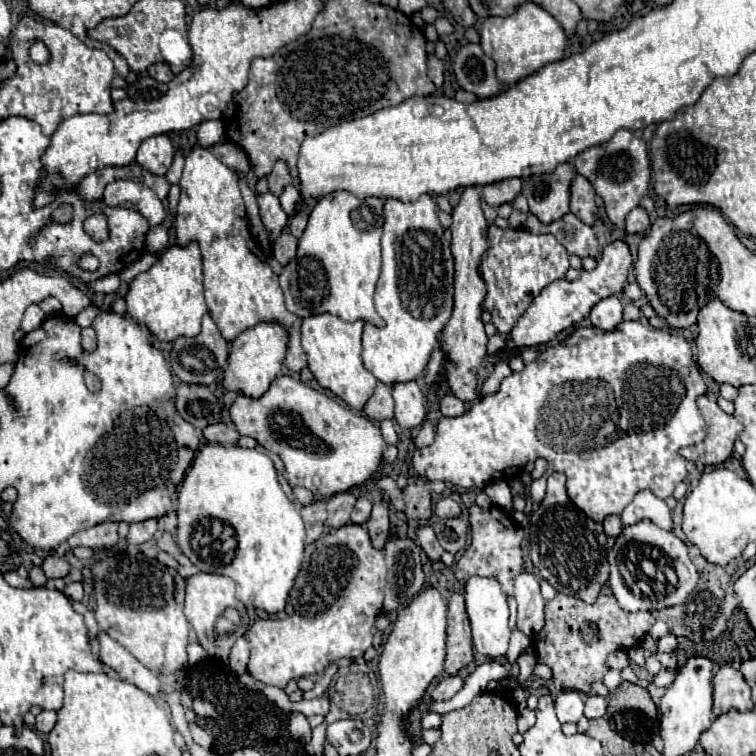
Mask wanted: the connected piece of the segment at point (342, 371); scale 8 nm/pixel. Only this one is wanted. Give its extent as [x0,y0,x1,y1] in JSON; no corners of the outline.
[302,314,376,412]

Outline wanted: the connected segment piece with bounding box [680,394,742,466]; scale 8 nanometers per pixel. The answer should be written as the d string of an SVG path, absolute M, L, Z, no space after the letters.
M704 394L698 398L698 408L708 424L708 436L700 444L682 448L680 454L696 464L700 462L704 466L720 466L732 456L734 440L742 432L742 424L734 416L722 412L714 396Z

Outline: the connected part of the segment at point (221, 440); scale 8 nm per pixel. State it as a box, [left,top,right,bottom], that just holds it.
[202,424,238,444]

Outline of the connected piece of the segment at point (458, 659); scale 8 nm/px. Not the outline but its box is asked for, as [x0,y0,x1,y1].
[444,594,472,676]

